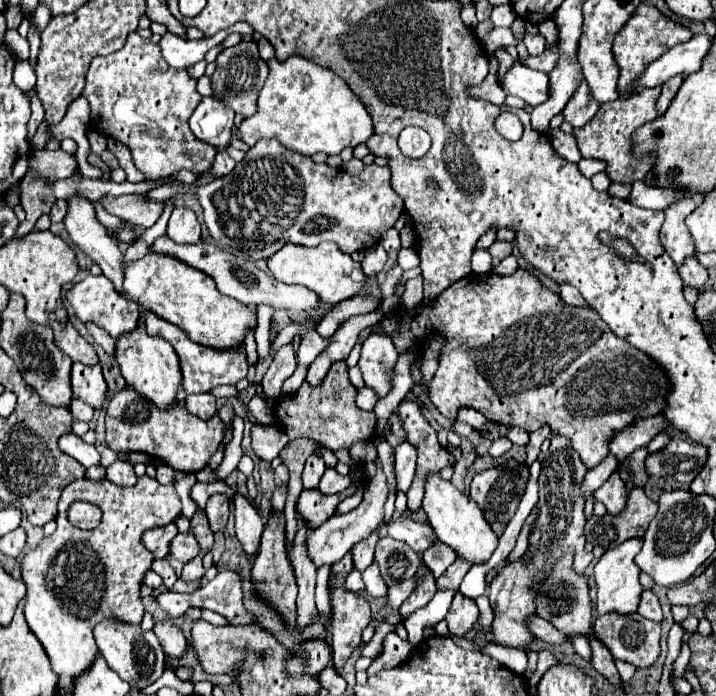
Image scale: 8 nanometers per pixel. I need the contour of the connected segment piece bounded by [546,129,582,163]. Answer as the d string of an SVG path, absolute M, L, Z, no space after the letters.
M550 129L546 135L550 137L550 143L552 143L554 151L556 151L560 157L564 157L566 161L574 161L574 163L578 163L578 161L582 159L574 135L564 133L562 129Z

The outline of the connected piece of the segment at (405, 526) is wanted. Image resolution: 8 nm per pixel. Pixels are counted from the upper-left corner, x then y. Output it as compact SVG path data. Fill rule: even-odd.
M406 515L396 517L396 519L390 521L388 535L398 539L398 541L408 543L416 553L424 553L432 545L432 541L436 537L430 525L416 523L410 517L406 517Z

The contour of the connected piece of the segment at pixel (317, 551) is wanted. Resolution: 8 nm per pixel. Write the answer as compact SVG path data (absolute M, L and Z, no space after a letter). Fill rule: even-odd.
M378 463L378 473L366 483L366 489L364 489L364 499L362 503L346 513L346 515L332 515L326 523L322 523L318 529L310 531L308 535L308 553L312 557L312 561L316 563L316 567L320 567L322 563L328 563L328 565L334 565L338 563L350 549L352 545L356 545L358 541L366 539L376 527L378 523L384 519L384 503L386 503L386 495L388 495L388 487L386 487L386 477L382 473L382 467Z

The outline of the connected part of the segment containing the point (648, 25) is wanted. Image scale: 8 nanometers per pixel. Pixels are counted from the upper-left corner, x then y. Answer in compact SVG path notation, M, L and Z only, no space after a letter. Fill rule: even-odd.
M640 5L636 9L636 13L632 15L632 19L616 35L614 45L612 45L612 53L614 53L614 59L620 69L618 93L632 93L630 83L634 83L634 79L638 79L638 75L642 75L642 71L646 71L646 63L652 63L654 59L662 57L670 47L674 47L678 43L686 43L686 39L690 39L690 37L692 37L692 33L686 27L676 25L672 19L662 15L656 7Z

